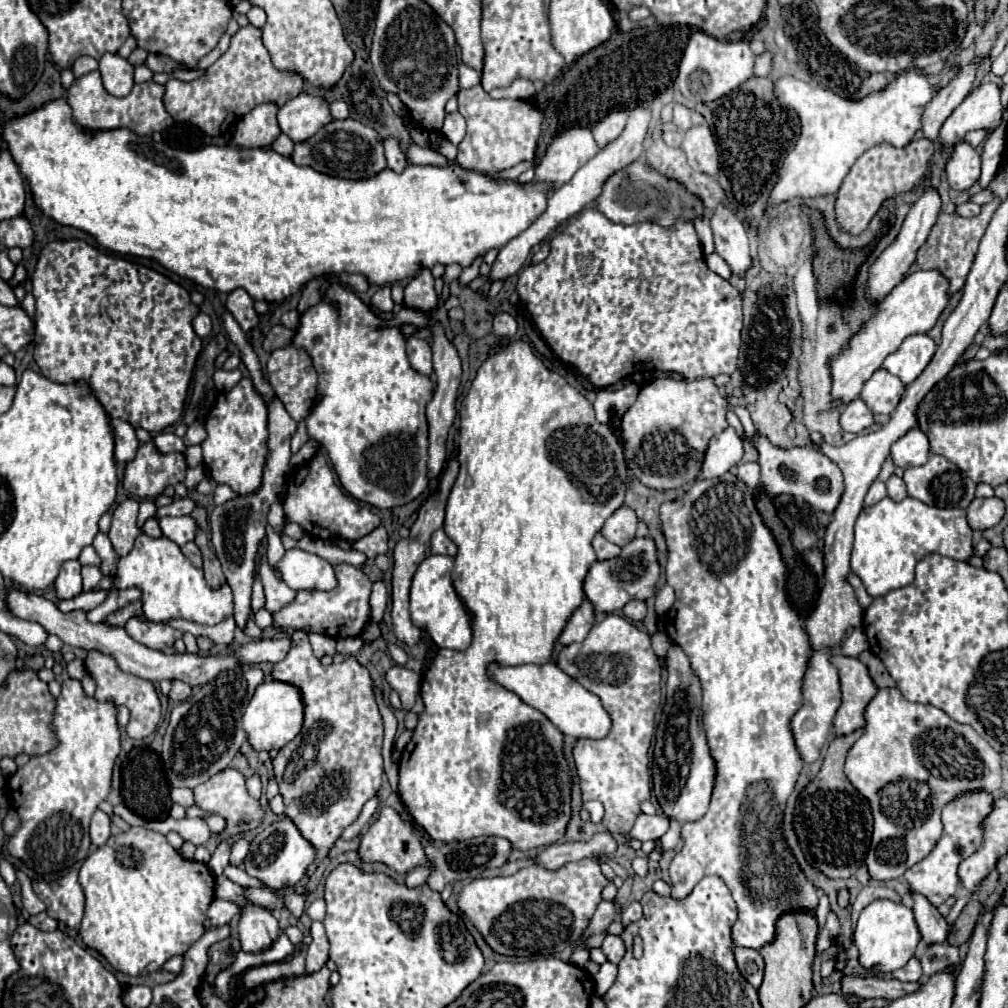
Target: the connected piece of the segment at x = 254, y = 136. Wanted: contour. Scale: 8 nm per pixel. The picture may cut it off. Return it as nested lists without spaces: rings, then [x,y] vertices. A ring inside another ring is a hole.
[[[260,104],[238,122],[234,144],[238,148],[268,148],[280,134],[276,126],[276,110],[274,104]]]

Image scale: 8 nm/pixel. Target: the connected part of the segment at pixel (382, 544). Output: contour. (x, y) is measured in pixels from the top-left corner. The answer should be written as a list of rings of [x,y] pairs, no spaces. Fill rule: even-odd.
[[[378,526],[376,530],[372,530],[372,534],[356,540],[352,544],[354,550],[364,552],[368,558],[376,558],[378,554],[386,554],[388,550],[388,534],[384,530],[384,526]]]

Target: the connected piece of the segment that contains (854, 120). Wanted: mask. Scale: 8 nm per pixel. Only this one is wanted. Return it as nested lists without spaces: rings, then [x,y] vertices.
[[[910,70],[896,76],[880,94],[870,94],[860,102],[840,98],[822,86],[802,82],[794,76],[780,76],[774,80],[774,94],[786,108],[792,108],[798,114],[802,134],[784,160],[768,208],[790,198],[814,198],[838,192],[856,158],[876,144],[886,142],[904,148],[918,134],[924,106],[932,100],[936,90],[932,90],[920,70]]]

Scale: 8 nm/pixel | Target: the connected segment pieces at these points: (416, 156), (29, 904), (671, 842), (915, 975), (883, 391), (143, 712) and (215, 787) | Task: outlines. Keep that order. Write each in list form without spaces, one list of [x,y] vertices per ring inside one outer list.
[[[412,144],[412,146],[406,148],[406,158],[412,160],[412,164],[432,164],[432,166],[448,166],[448,164],[450,164],[450,162],[448,162],[444,156],[440,156],[438,152],[430,150],[430,148],[416,146],[416,144]]]
[[[16,870],[17,880],[21,885],[22,902],[30,915],[36,915],[46,910],[46,905],[41,902],[32,889],[31,881],[22,870]]]
[[[670,820],[670,827],[668,831],[659,839],[662,851],[669,851],[675,849],[681,841],[682,826],[677,820]]]
[[[910,958],[908,964],[904,968],[900,968],[900,970],[894,970],[892,976],[896,980],[900,980],[900,982],[920,982],[920,980],[924,980],[922,966],[920,966],[918,958]]]
[[[876,370],[862,386],[860,398],[874,414],[892,414],[904,394],[904,384],[888,374],[888,370]]]
[[[88,650],[86,658],[84,658],[84,666],[96,682],[94,698],[98,702],[112,702],[114,706],[126,706],[130,710],[130,720],[126,724],[126,734],[130,738],[140,740],[140,738],[150,736],[156,730],[156,726],[160,722],[160,716],[162,716],[162,706],[160,706],[160,694],[158,694],[156,686],[150,680],[144,680],[144,678],[138,678],[134,674],[122,672],[118,662],[114,660],[114,656],[98,652],[98,650]]]
[[[224,770],[220,774],[214,774],[208,782],[200,784],[198,788],[194,788],[196,806],[200,806],[206,812],[214,812],[214,814],[220,814],[220,816],[226,818],[228,826],[220,834],[222,840],[230,840],[234,834],[242,834],[244,830],[256,828],[262,822],[262,814],[264,812],[260,808],[260,802],[248,794],[244,782],[246,782],[246,778],[238,770]]]

